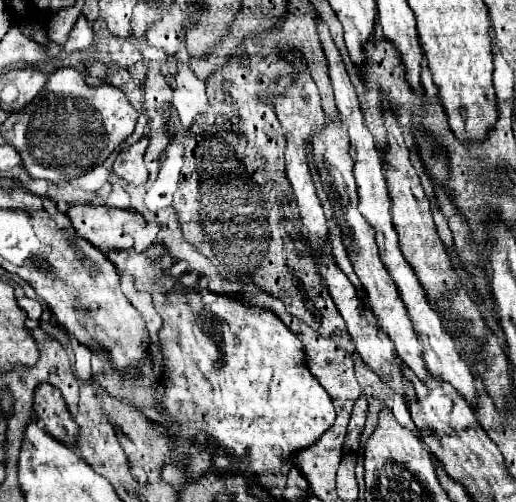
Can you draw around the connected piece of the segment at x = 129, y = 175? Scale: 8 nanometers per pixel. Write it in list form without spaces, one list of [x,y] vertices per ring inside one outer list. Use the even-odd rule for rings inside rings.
[[[141,138],[137,144],[123,148],[117,152],[117,158],[113,162],[113,174],[125,180],[133,186],[143,186],[147,182],[145,178],[145,166],[143,166],[143,152],[147,148],[147,140]]]

